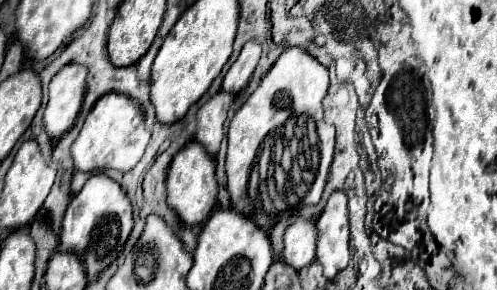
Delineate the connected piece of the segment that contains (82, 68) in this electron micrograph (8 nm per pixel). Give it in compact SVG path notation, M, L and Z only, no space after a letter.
M68 63L50 81L50 99L44 111L44 125L50 137L62 137L76 121L86 93L86 65Z

